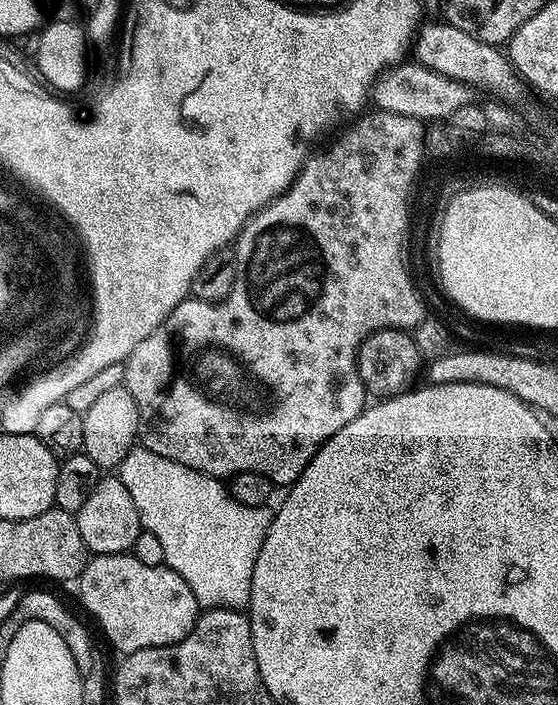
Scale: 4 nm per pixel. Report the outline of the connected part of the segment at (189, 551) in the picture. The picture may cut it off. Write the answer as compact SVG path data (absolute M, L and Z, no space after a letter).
M134 446L128 451L124 461L118 465L118 475L126 490L130 490L134 506L138 506L141 529L154 534L154 538L162 542L164 564L173 568L184 579L186 586L194 590L194 598L200 603L201 609L247 609L254 562L258 562L258 550L262 550L266 530L274 515L273 509L268 506L242 506L217 477L205 476L190 466L162 458L162 454L154 454L143 446Z

